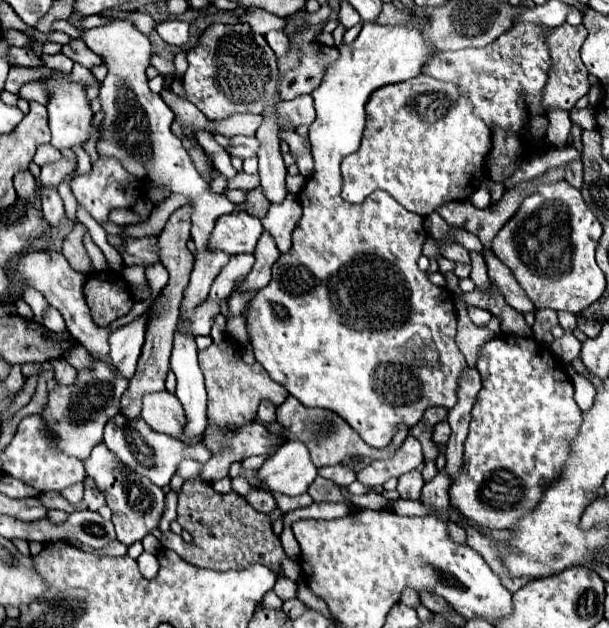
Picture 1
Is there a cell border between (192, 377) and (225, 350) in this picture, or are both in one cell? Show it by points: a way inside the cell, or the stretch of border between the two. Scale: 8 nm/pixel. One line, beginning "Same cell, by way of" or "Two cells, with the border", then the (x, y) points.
Two cells, with the border (199, 350), (199, 366), (204, 374), (205, 386), (207, 391), (207, 416), (209, 424)

